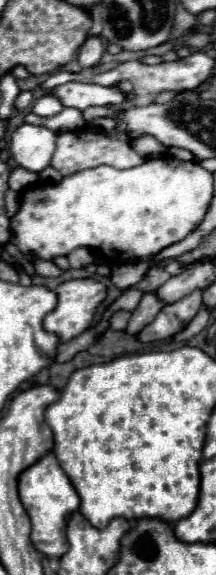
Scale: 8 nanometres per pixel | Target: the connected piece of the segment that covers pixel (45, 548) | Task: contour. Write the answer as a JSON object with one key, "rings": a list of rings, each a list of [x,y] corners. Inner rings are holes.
{"rings":[[[52,452],[44,454],[38,462],[28,466],[18,478],[18,494],[22,500],[22,506],[32,522],[32,534],[30,540],[38,552],[50,558],[60,558],[68,550],[68,538],[64,538],[66,522],[68,518],[78,510],[80,498],[70,484],[70,478],[64,474],[60,464],[56,462],[56,456]]]}

